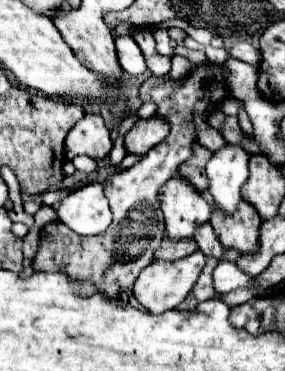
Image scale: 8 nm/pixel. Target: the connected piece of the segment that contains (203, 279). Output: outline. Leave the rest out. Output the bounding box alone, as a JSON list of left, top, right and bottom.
[178,258,220,310]

